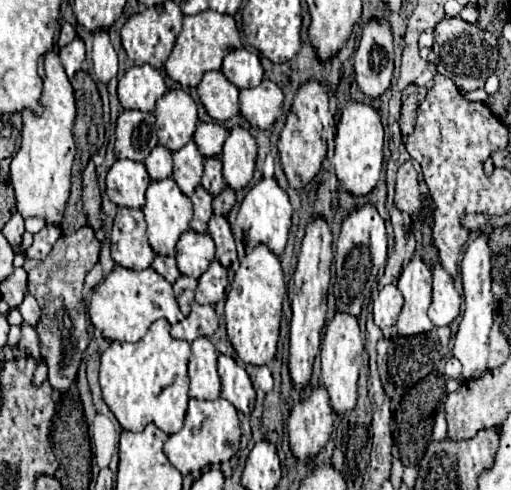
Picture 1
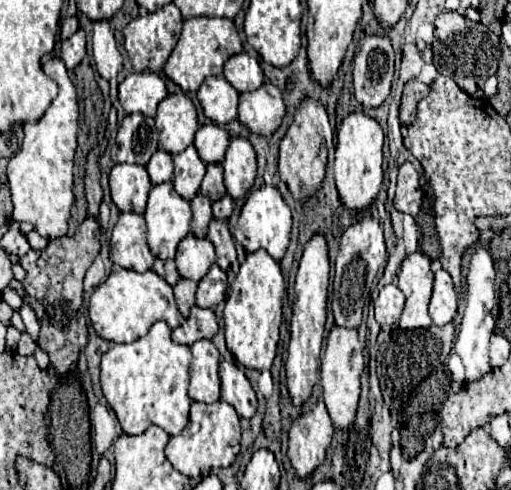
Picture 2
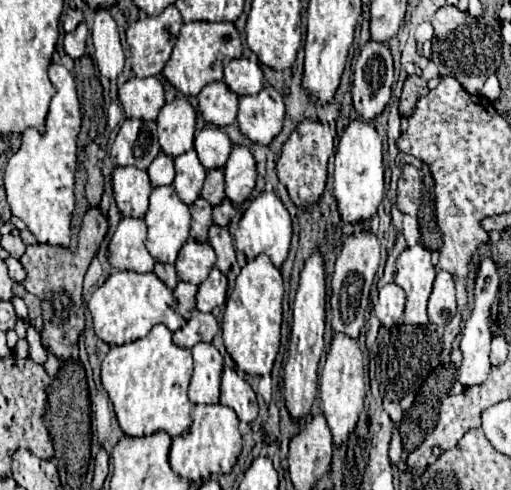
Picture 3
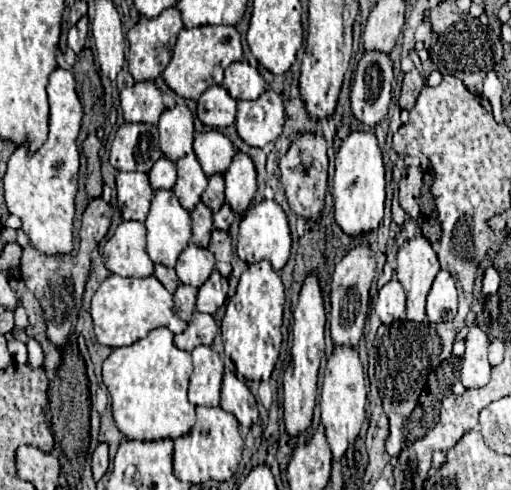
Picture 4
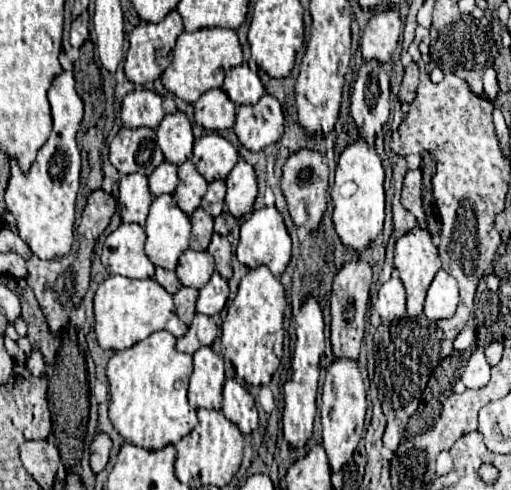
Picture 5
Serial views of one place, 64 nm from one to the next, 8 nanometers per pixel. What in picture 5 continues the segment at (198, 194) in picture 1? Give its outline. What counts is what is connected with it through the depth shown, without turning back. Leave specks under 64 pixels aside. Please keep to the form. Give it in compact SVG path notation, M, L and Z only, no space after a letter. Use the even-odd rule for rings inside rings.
M196 208L194 214L190 216L190 222L192 222L192 244L190 244L190 248L206 250L212 234L214 234L212 216L208 212L204 212L204 208Z

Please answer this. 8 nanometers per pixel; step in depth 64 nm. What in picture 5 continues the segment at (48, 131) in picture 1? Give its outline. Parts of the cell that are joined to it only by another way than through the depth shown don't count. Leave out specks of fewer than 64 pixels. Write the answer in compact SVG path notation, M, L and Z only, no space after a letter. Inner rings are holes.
M60 72L52 80L48 100L54 120L52 134L38 150L38 156L28 172L22 172L16 160L10 160L10 180L6 188L6 208L16 218L18 234L42 260L68 254L74 242L74 200L80 186L80 150L76 144L76 134L84 110L74 88L72 72Z

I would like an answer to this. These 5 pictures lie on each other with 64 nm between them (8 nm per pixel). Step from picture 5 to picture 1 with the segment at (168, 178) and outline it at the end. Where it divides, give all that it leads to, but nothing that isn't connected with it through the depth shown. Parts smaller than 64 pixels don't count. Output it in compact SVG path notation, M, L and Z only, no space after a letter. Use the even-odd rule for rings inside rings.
M158 144L148 154L144 164L146 164L146 170L148 170L152 180L162 180L162 178L168 178L172 174L172 156L170 156L168 148L164 148L162 144Z

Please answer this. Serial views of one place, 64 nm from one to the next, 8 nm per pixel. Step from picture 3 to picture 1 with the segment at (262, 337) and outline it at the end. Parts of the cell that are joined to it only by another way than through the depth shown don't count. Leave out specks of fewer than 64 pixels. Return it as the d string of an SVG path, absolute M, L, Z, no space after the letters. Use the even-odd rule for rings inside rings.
M266 244L250 248L234 274L224 310L228 338L242 362L260 366L274 358L284 296L286 296L286 284L280 268L280 258Z

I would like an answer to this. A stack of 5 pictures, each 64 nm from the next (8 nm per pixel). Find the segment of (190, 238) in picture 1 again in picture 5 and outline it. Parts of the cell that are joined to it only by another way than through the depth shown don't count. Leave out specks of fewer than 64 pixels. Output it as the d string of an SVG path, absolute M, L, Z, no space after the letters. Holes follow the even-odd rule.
M188 248L180 260L178 260L178 268L176 268L176 274L180 278L180 282L184 286L190 286L190 288L202 288L210 276L214 272L214 260L212 260L212 254L210 252L196 252L192 248Z

